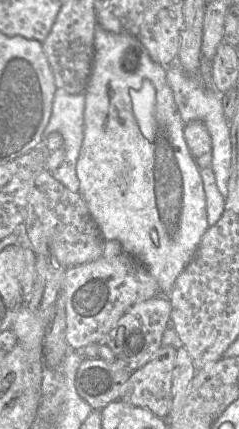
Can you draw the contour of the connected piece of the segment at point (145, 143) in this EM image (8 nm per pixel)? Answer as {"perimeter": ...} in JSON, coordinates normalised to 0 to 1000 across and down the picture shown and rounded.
{"perimeter":[[[402,61],[393,79],[393,133],[377,182],[351,210],[351,312],[335,357],[318,380],[318,403],[331,420],[331,452],[356,469],[393,515],[439,559],[494,559],[515,585],[569,599],[657,655],[678,688],[703,690],[720,678],[749,639],[803,606],[841,555],[874,531],[866,515],[862,457],[820,382],[766,315],[762,284],[728,235],[720,210],[695,184],[695,159],[644,145],[607,110],[556,84],[527,77],[477,77]]]}

